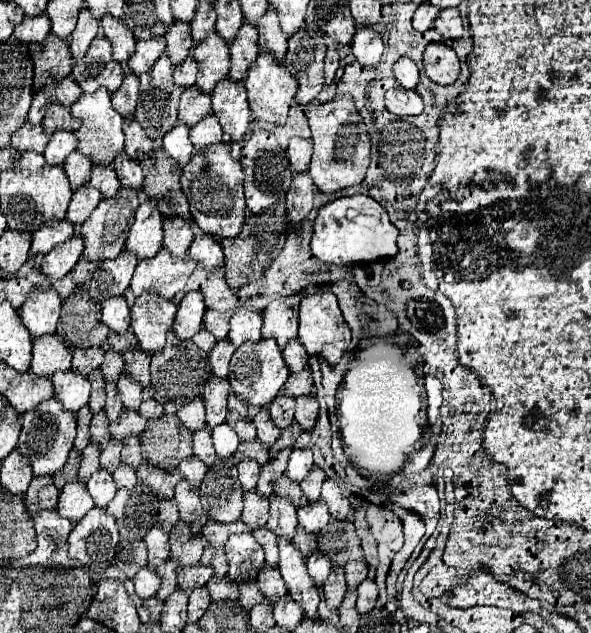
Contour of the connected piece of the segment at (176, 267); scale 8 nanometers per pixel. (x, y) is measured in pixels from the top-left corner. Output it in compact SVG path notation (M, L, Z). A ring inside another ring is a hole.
M160 248L156 258L138 264L132 278L134 296L154 288L160 292L160 296L174 298L180 290L184 290L186 280L194 268L196 262L192 262L192 258L172 258L164 248Z

